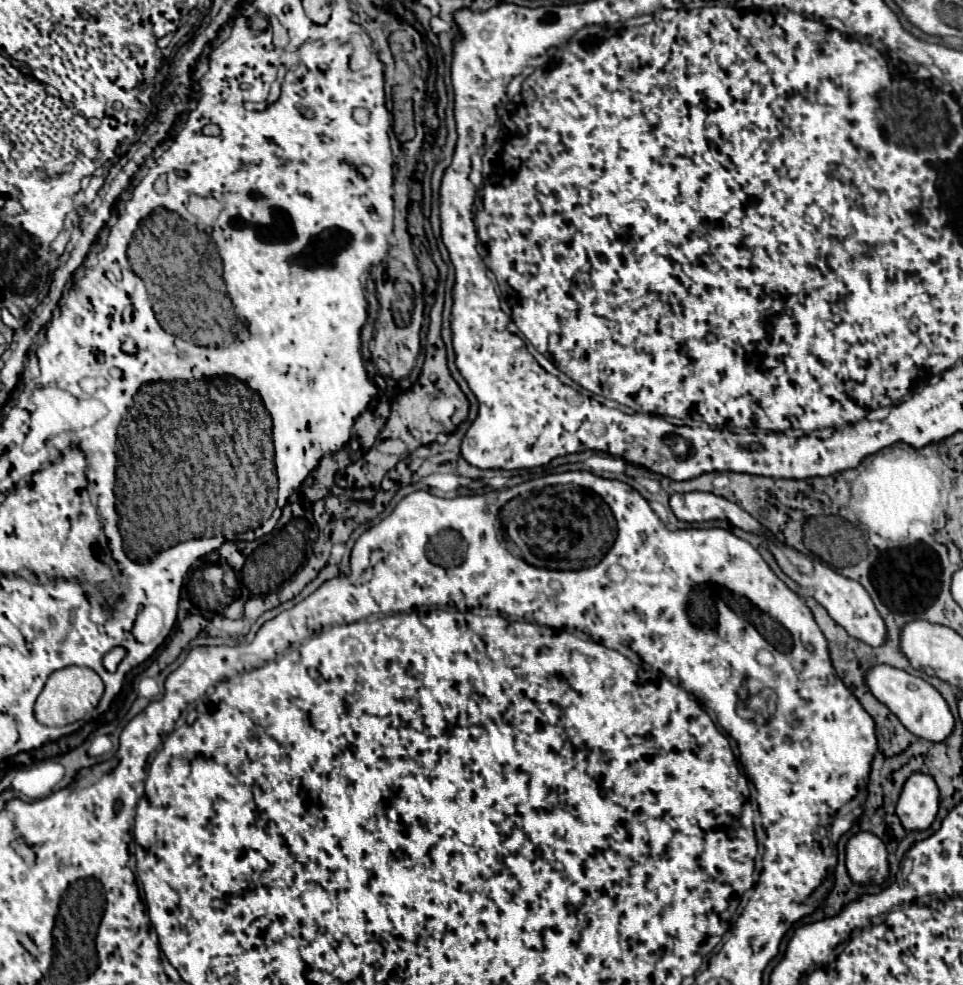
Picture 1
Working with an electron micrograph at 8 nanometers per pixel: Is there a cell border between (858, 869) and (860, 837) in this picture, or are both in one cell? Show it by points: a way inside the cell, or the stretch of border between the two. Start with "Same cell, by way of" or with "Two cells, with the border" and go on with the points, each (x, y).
Same cell, by way of (856, 869), (853, 854)

